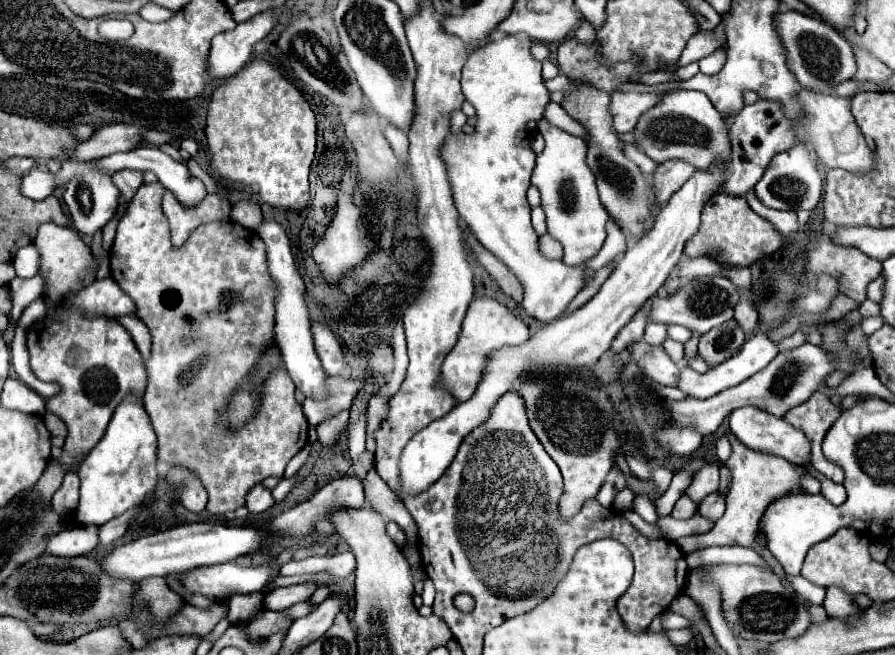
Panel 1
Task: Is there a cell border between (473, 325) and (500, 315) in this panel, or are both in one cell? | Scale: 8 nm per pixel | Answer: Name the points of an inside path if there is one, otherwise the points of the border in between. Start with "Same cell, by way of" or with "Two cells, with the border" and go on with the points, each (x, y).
Same cell, by way of (487, 325)

